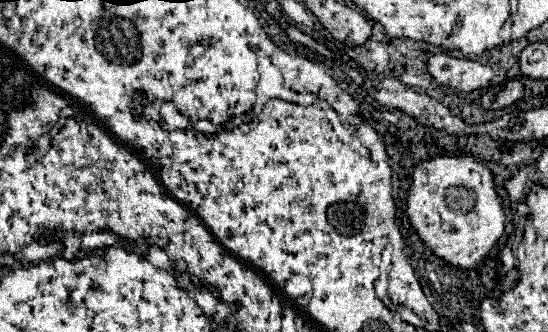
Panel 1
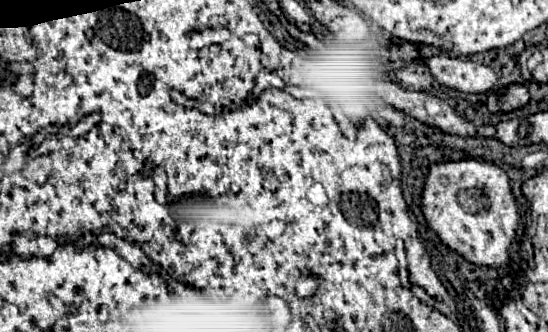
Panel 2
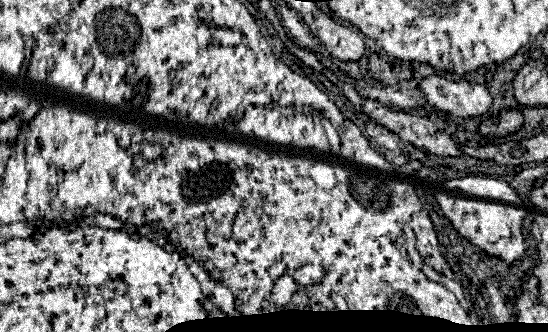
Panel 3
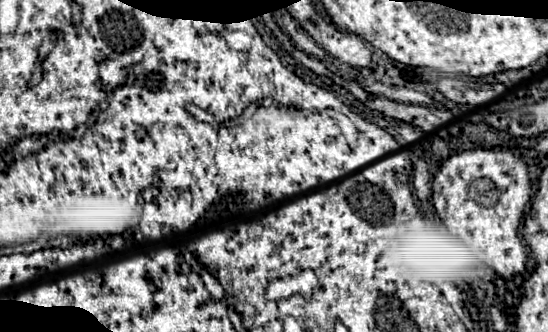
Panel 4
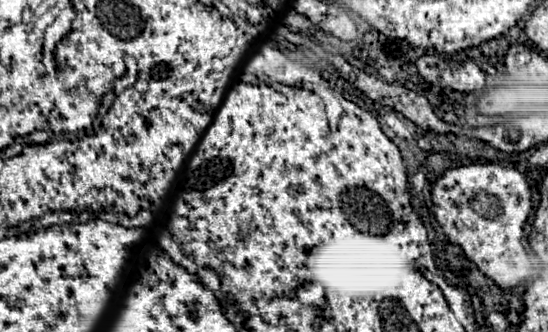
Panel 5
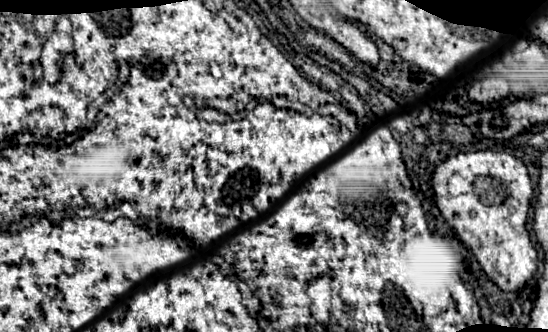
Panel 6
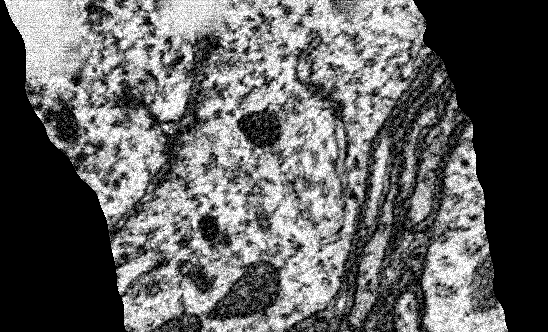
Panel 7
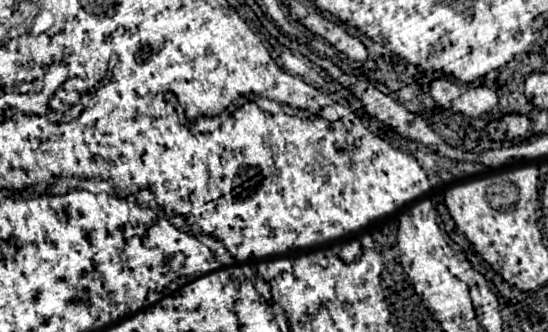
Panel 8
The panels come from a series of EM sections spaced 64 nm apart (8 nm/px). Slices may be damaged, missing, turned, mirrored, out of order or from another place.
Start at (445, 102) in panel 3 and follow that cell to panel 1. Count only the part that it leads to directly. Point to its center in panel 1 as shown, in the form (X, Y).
(457, 73)

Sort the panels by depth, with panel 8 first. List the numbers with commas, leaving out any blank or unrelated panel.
8, 7, 6, 5, 4, 3, 2, 1

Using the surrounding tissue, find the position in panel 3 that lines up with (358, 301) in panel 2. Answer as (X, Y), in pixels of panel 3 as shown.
(360, 283)

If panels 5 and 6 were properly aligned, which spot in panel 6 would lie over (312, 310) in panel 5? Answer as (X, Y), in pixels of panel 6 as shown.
(313, 298)

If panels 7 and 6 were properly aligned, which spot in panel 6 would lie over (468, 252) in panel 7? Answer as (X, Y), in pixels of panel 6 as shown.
(430, 28)

